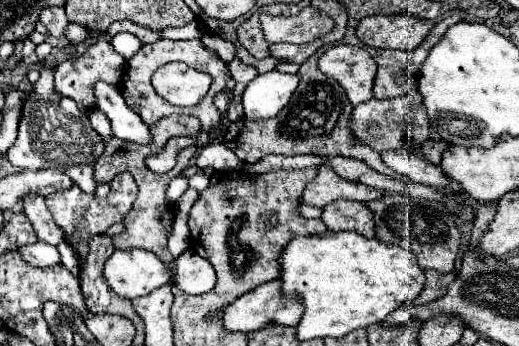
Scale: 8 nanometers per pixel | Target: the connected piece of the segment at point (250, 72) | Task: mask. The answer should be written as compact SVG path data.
M233 60L227 64L229 70L231 70L231 76L235 80L235 88L233 88L233 102L241 102L241 96L243 96L243 90L247 88L247 84L259 74L253 66L241 62L241 60Z

